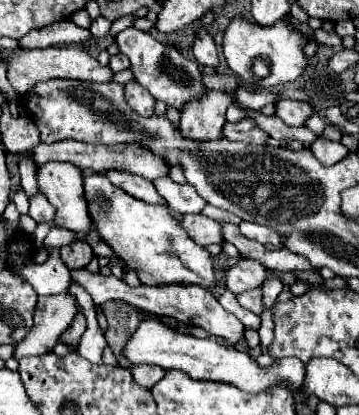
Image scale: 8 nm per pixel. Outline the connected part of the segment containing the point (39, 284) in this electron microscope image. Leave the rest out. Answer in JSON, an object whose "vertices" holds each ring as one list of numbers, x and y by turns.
{"vertices":[[43,247,43,249,50,253,48,261,42,265,30,263,30,265,24,265,22,269,18,267,18,277,30,283,38,295,58,295,68,289,70,271,58,257,56,248]]}

